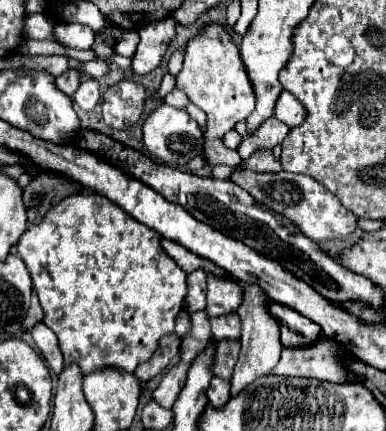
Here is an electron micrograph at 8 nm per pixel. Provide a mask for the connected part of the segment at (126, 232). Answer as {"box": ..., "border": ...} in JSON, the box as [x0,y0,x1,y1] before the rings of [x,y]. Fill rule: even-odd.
{"box":[16,193,186,375],"border":[[[98,193],[62,199],[40,223],[28,225],[16,251],[32,275],[34,291],[44,309],[44,323],[58,337],[64,365],[76,363],[84,375],[98,367],[118,367],[132,373],[152,357],[160,337],[174,333],[174,319],[186,297],[186,273],[162,249],[160,241],[162,237],[156,231],[136,223],[116,203]]]}

